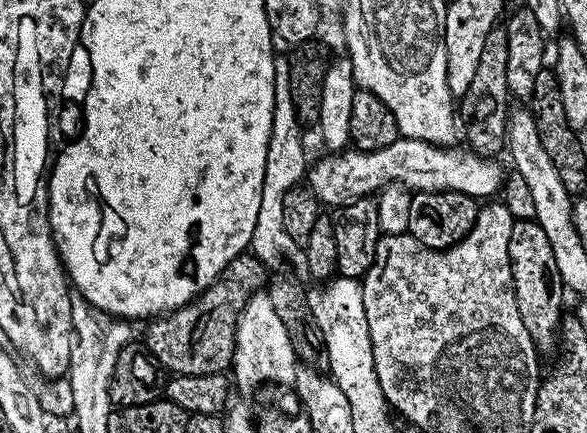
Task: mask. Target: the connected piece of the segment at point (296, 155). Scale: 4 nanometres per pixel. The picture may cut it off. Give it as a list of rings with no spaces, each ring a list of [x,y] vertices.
[[[277,57],[274,64],[276,73],[276,111],[272,117],[272,131],[270,144],[266,148],[266,176],[262,180],[262,208],[258,208],[258,221],[251,236],[251,251],[253,257],[259,259],[270,270],[281,267],[285,258],[288,260],[289,271],[307,283],[310,280],[309,265],[306,254],[299,243],[294,242],[287,235],[282,222],[282,200],[290,188],[301,185],[305,181],[306,171],[309,169],[309,159],[304,159],[304,134],[301,123],[296,121],[296,113],[292,111],[292,97],[290,96],[290,72],[287,57]]]

